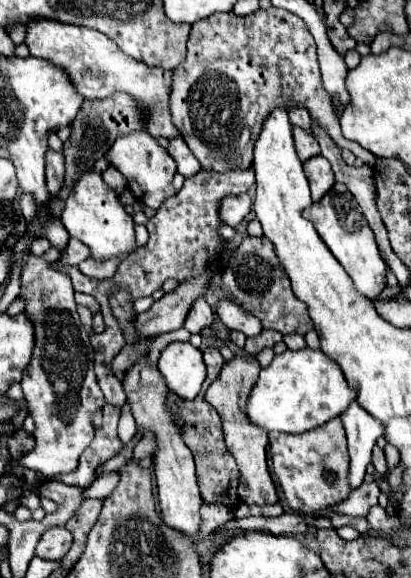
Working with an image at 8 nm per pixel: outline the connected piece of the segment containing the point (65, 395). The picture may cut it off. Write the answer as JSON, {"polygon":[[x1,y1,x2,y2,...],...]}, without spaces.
{"polygon":[[39,256,29,258,21,274,19,296,25,298,25,312,35,326,35,352,23,372,21,388,35,422,35,448,19,464,43,474,47,480,75,470,79,456,95,434,91,418,103,408,103,392,93,372,93,350,79,322,73,294,69,276,47,268,47,262]]}

